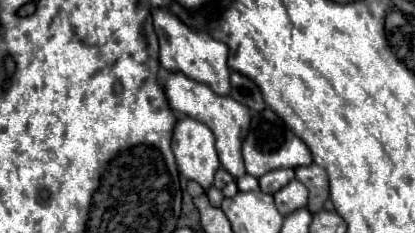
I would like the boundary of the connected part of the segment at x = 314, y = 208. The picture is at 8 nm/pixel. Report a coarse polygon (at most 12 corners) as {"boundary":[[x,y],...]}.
{"boundary":[[317,166],[295,168],[295,178],[309,190],[307,210],[323,210],[329,198],[327,172]]}

